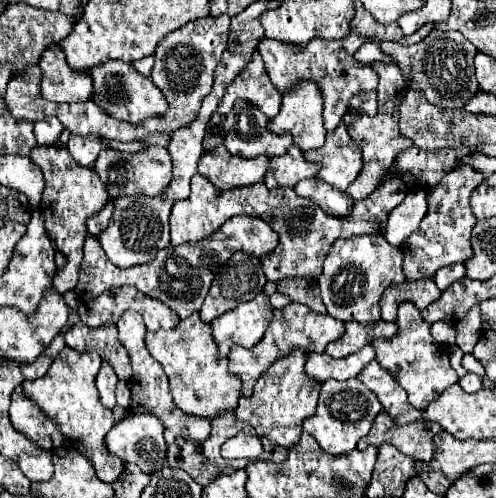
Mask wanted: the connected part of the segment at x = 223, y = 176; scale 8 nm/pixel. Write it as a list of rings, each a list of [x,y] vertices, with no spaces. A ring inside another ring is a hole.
[[[217,146],[215,152],[205,152],[199,160],[199,174],[209,178],[217,190],[231,190],[237,186],[249,186],[261,182],[269,168],[267,156],[245,160],[231,156],[225,146]]]

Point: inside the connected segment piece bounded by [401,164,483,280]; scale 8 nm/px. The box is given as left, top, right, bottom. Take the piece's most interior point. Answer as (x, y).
(443, 238)

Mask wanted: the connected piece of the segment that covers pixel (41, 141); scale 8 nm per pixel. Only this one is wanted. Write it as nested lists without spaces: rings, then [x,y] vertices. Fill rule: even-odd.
[[[56,116],[34,123],[37,145],[53,146],[63,130],[64,127]]]

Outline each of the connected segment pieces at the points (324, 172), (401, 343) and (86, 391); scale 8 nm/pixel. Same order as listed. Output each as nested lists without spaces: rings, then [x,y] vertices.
[[[337,126],[327,134],[327,142],[319,150],[309,150],[305,154],[307,162],[319,164],[319,180],[331,184],[337,190],[347,190],[347,186],[361,172],[361,150],[349,138],[345,126]]]
[[[411,302],[399,304],[397,314],[397,334],[389,340],[373,340],[375,360],[399,382],[401,388],[409,394],[409,402],[415,408],[427,408],[429,402],[437,400],[437,396],[457,382],[457,372],[449,364],[451,348],[433,340],[429,332],[429,324],[421,318],[419,310]]]
[[[65,346],[53,360],[45,376],[37,380],[25,380],[21,388],[25,396],[29,396],[29,400],[33,400],[49,416],[49,420],[53,420],[59,426],[63,440],[65,442],[73,440],[77,450],[85,452],[85,456],[93,460],[97,476],[103,482],[113,482],[123,472],[123,462],[117,456],[109,454],[105,448],[105,435],[115,425],[115,420],[112,410],[103,408],[103,404],[99,402],[99,394],[95,388],[95,376],[99,368],[101,368],[101,356],[97,352],[93,350],[77,352]]]

